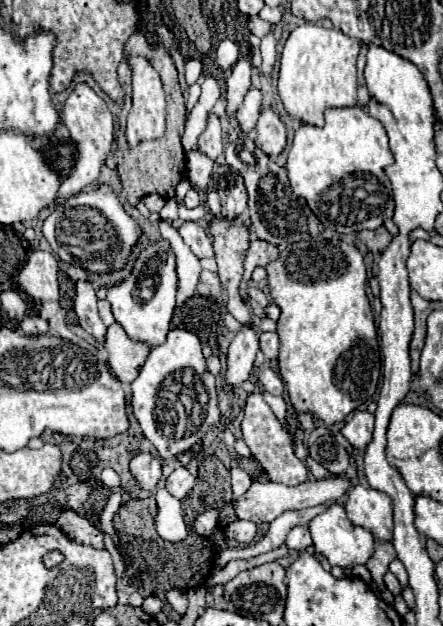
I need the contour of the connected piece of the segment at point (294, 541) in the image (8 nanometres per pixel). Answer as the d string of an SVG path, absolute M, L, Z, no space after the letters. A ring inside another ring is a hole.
M296 526L290 530L288 538L286 538L286 546L290 550L296 552L306 552L312 546L312 538L310 538L310 530L306 526Z

